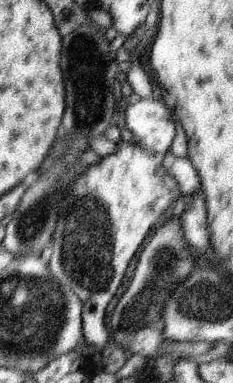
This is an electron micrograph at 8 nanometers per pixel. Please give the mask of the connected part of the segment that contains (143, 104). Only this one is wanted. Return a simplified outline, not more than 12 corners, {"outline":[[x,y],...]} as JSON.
{"outline":[[140,99],[123,120],[138,145],[159,156],[175,139],[171,111]]}

